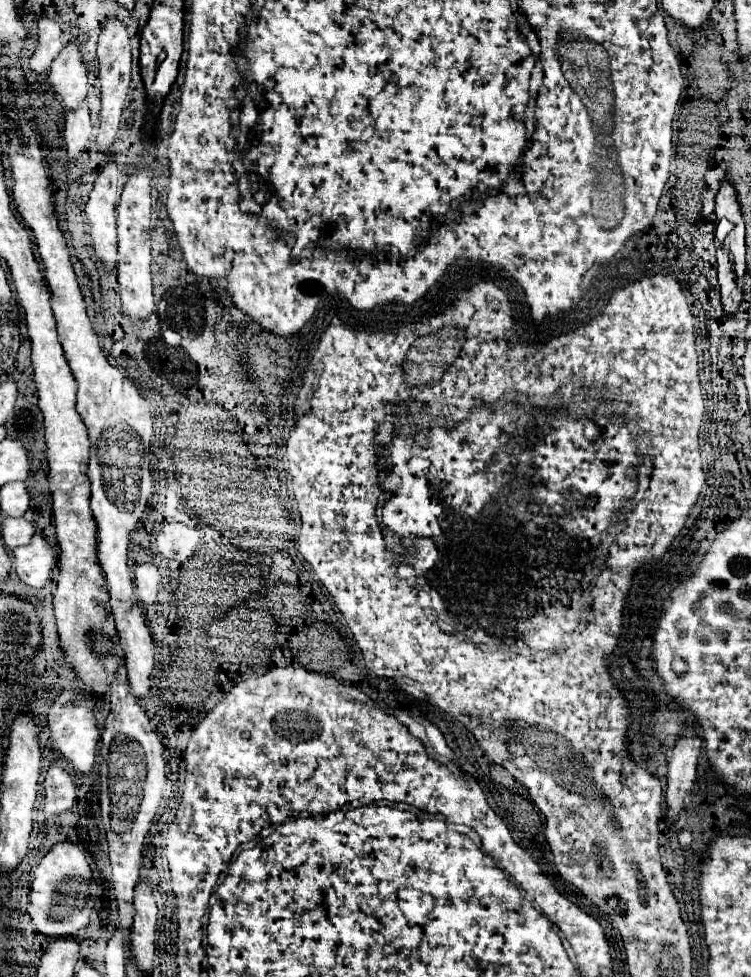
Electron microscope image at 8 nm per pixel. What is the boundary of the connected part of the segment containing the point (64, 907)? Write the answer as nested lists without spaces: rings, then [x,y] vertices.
[[[67,841],[57,843],[41,859],[41,863],[37,865],[37,869],[33,873],[27,911],[43,935],[47,935],[47,937],[75,935],[77,931],[81,931],[89,925],[89,917],[91,917],[91,911],[93,911],[97,899],[77,895],[77,891],[81,891],[91,881],[89,877],[91,877],[91,867],[85,859],[85,853],[73,843],[67,843]]]

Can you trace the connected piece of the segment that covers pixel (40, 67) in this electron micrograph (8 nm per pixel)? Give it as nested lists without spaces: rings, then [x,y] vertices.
[[[45,15],[39,19],[37,49],[35,49],[35,55],[29,59],[29,67],[33,73],[47,73],[53,59],[59,55],[59,51],[63,47],[61,35],[63,35],[63,31],[53,19],[49,19]]]

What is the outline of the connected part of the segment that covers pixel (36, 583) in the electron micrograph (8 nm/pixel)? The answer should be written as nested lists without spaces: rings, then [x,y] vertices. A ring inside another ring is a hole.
[[[35,533],[29,545],[17,547],[13,551],[13,563],[15,573],[19,575],[21,581],[25,581],[35,589],[41,589],[51,577],[53,549],[41,533]]]

